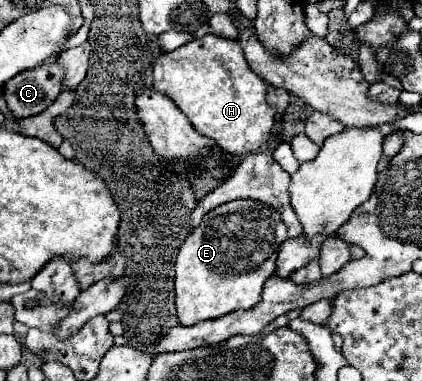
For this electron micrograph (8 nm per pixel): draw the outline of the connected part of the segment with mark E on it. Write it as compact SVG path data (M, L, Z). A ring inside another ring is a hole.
M237 199L231 203L223 203L211 213L207 213L199 227L189 233L175 261L175 305L181 325L195 325L199 321L217 319L235 309L249 309L259 303L263 283L275 273L277 251L285 239L287 227L281 221L279 213L275 213L271 205L263 205L261 201Z

